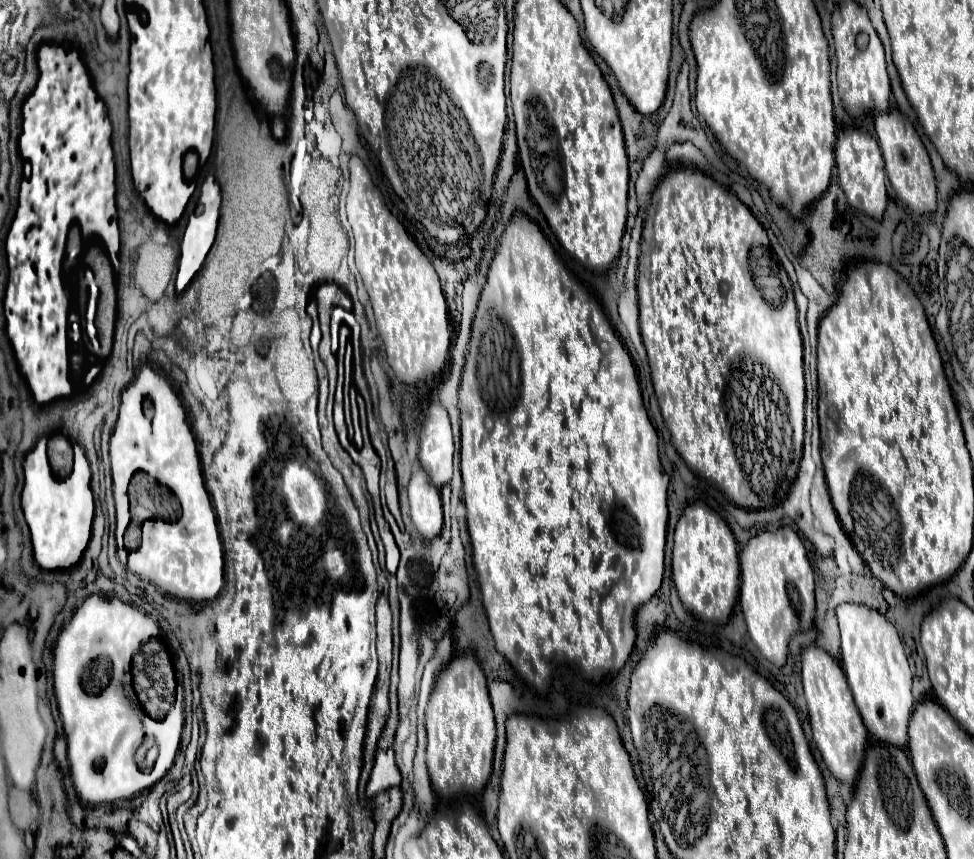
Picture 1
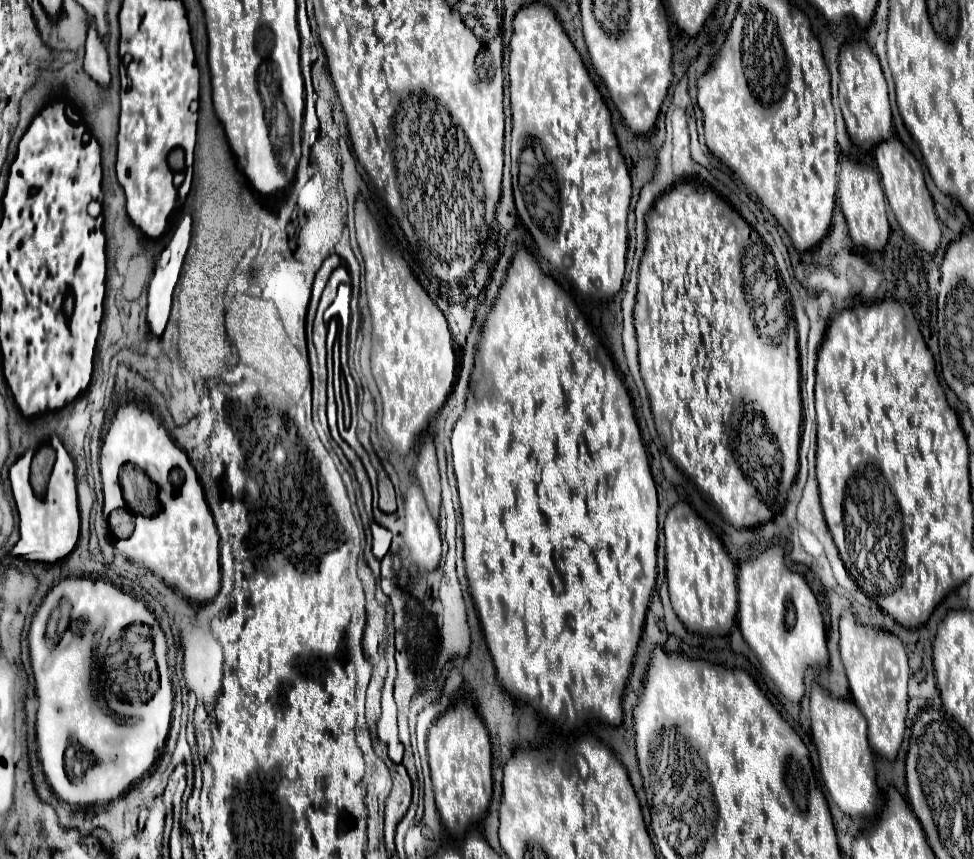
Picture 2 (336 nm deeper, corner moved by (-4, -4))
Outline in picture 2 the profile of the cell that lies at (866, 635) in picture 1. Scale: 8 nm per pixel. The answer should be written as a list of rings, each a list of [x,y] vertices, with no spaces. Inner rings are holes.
[[[849,610],[841,614],[839,628],[841,628],[841,642],[839,642],[841,660],[849,678],[851,698],[869,724],[869,746],[875,754],[887,760],[895,760],[905,736],[905,718],[907,718],[907,700],[909,700],[907,652],[895,634],[861,624]]]

